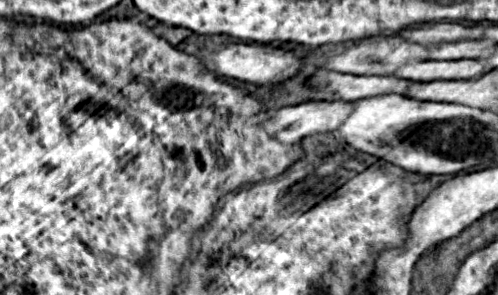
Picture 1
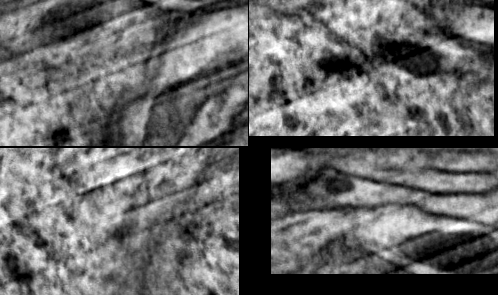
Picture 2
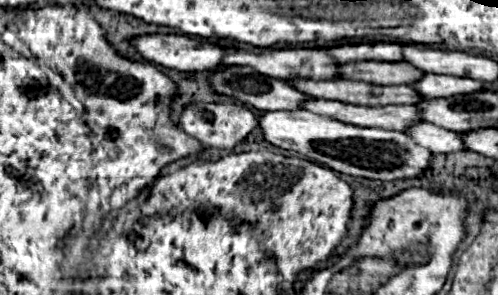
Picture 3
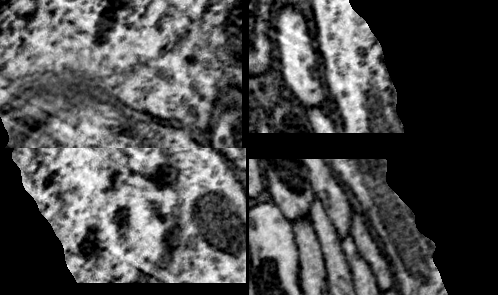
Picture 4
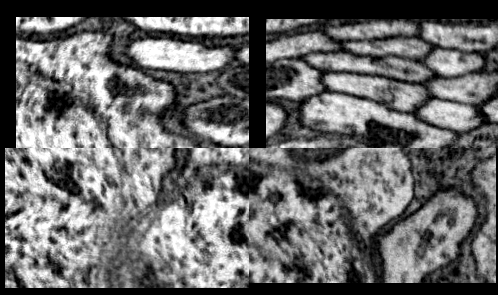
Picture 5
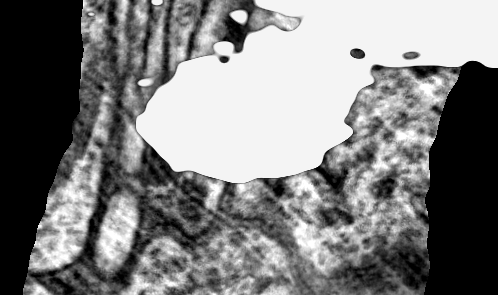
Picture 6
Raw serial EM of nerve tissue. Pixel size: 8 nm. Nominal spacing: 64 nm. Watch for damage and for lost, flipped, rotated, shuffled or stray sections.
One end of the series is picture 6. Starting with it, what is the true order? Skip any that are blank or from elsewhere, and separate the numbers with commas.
6, 5, 4, 3, 2, 1

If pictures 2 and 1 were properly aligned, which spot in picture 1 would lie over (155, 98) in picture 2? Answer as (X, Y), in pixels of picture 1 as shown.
(417, 254)

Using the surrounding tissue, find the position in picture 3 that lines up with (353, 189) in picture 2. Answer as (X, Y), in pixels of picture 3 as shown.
(273, 93)

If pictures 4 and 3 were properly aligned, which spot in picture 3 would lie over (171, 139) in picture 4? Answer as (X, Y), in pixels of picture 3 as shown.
(171, 177)

